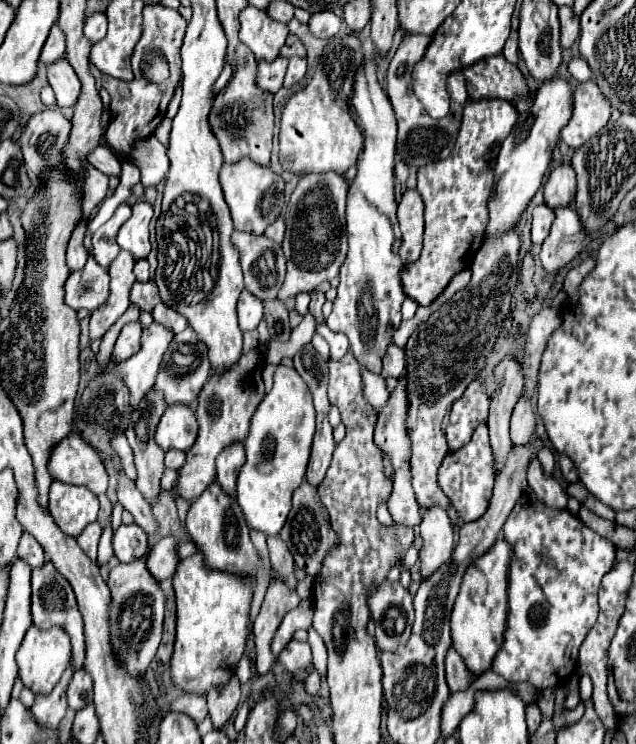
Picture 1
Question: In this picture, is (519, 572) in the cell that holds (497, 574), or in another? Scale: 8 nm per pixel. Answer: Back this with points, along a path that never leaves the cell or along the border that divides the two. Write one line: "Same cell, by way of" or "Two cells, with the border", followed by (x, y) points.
Two cells, with the border (497, 654), (504, 642), (508, 614), (508, 571), (514, 554), (510, 542), (506, 541), (506, 538), (501, 534)

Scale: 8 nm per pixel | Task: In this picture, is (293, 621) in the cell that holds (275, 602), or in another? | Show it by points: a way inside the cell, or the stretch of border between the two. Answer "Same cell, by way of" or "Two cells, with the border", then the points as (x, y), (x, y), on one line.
Two cells, with the border (277, 656), (270, 650), (274, 635), (282, 619), (289, 612), (297, 609), (301, 601)

